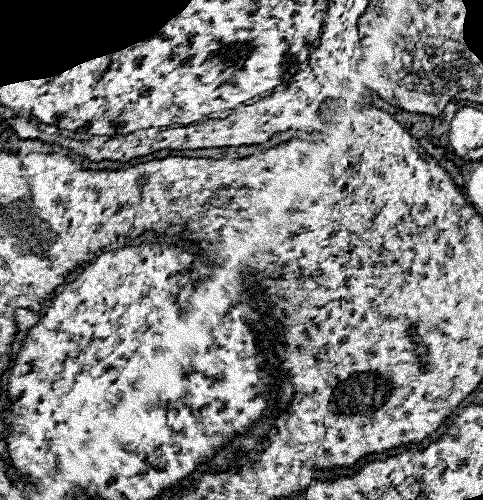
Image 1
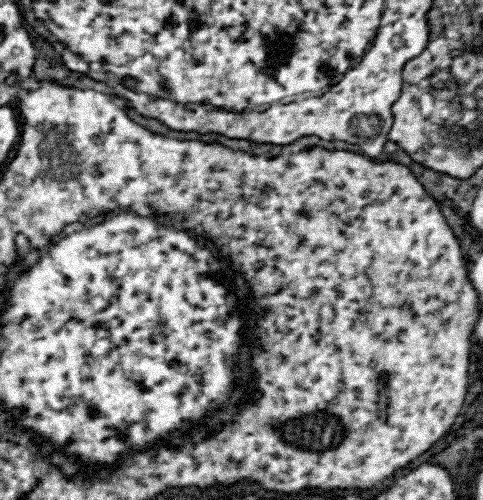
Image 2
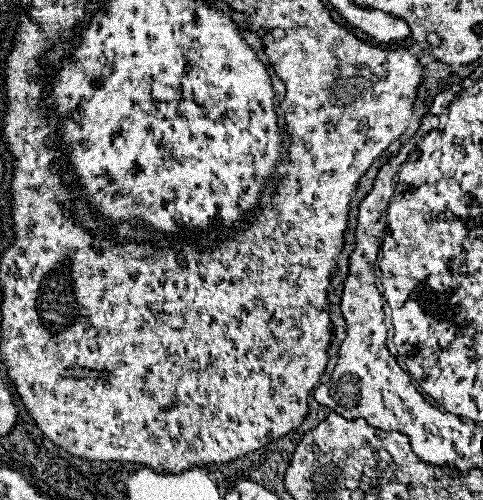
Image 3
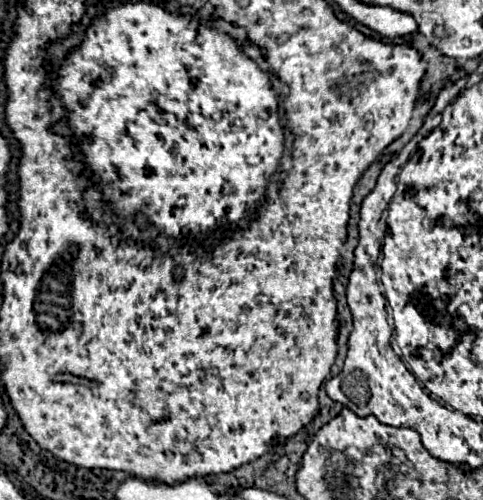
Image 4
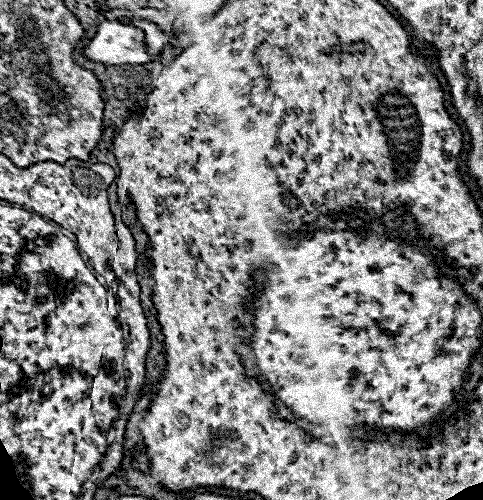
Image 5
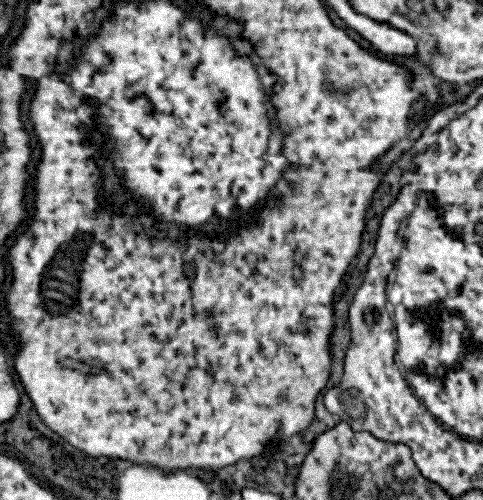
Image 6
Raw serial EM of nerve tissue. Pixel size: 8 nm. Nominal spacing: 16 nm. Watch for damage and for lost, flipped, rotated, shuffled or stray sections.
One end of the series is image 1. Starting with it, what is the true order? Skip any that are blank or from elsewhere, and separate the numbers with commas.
1, 2, 3, 4, 5, 6

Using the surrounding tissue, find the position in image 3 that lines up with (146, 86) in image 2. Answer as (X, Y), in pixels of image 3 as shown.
(408, 171)

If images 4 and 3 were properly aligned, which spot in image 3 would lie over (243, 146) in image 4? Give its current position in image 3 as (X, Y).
(234, 142)

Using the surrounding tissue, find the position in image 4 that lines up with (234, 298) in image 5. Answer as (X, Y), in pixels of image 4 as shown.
(271, 210)

